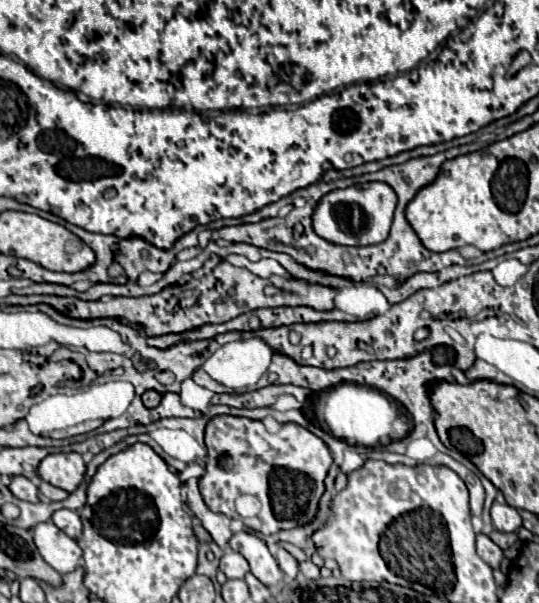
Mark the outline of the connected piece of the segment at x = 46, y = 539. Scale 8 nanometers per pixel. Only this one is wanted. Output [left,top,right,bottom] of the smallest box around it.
[32,520,82,574]

